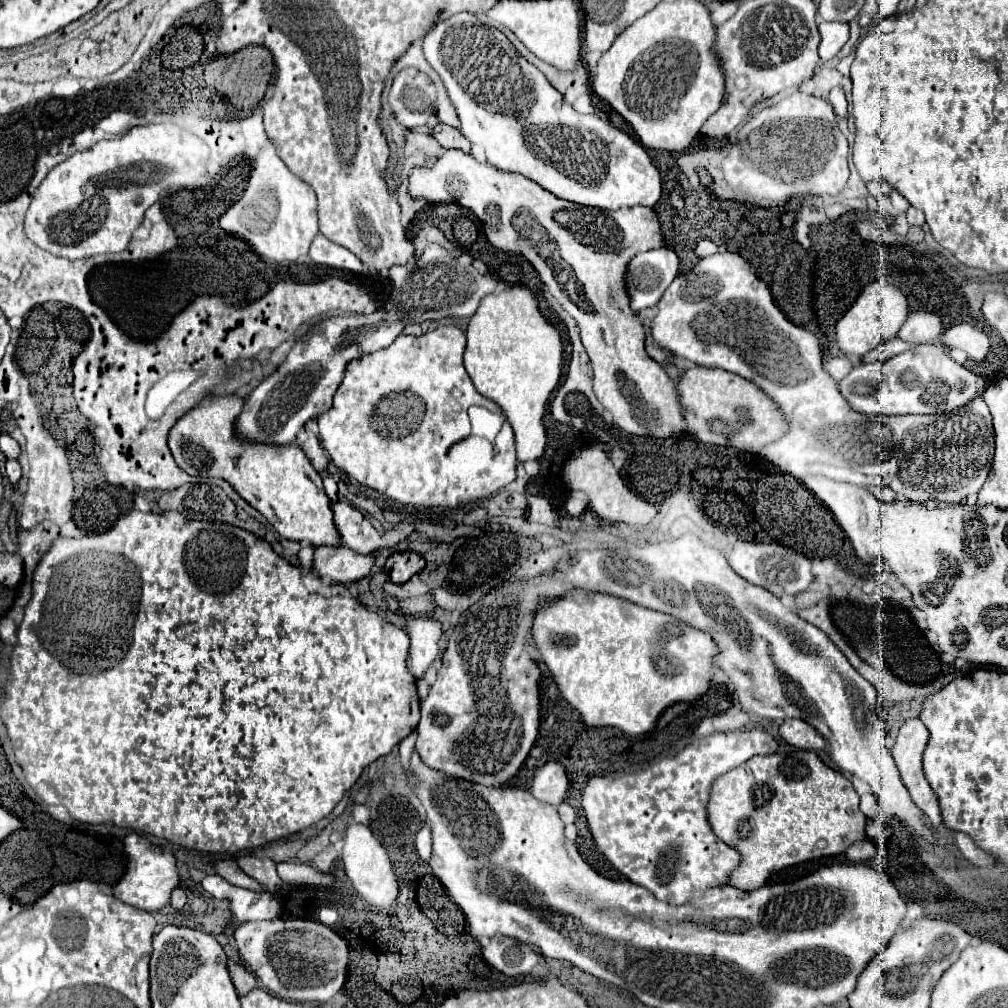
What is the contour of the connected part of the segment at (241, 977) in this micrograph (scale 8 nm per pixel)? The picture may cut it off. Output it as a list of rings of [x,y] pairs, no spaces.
[[[228,959],[228,971],[238,995],[246,995],[250,989],[256,987],[256,977],[246,967],[242,967],[236,959]]]

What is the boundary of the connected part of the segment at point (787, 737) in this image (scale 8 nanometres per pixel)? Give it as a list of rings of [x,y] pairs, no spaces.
[[[788,719],[788,721],[784,721],[780,725],[780,737],[788,745],[794,745],[798,749],[818,751],[818,749],[826,747],[826,741],[822,739],[822,735],[814,727],[808,727],[808,723],[802,721],[802,719]]]

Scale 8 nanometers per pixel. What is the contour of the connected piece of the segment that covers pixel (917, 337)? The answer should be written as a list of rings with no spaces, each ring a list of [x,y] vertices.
[[[916,311],[908,315],[898,337],[910,345],[918,345],[918,343],[936,343],[940,333],[942,333],[942,319],[936,313]]]

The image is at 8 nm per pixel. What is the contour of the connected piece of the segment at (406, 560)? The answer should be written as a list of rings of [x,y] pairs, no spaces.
[[[398,551],[388,557],[386,571],[394,583],[406,583],[424,569],[424,559],[412,551]]]

